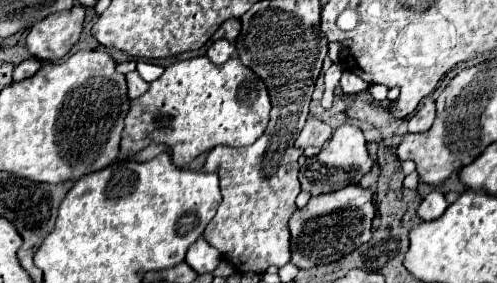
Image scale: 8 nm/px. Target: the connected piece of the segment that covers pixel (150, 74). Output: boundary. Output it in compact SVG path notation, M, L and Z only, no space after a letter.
M139 61L139 63L137 63L137 71L139 71L139 75L141 75L141 79L143 79L143 81L155 81L157 77L161 77L163 67L153 65L153 63Z

